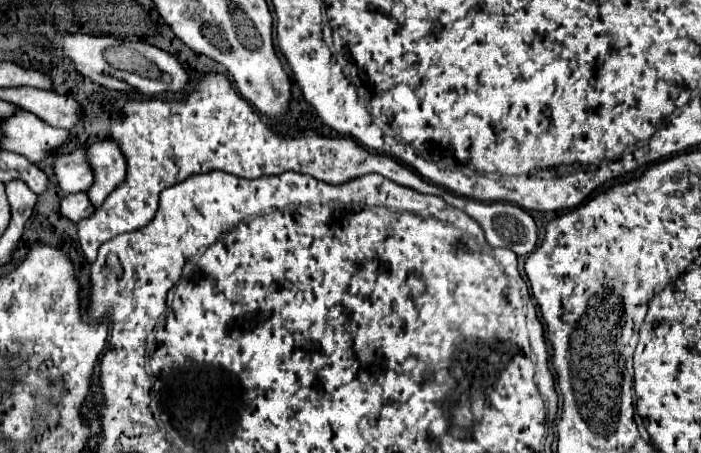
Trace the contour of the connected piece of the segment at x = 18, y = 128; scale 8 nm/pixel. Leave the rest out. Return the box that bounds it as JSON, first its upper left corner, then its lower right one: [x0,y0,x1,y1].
[2,110,70,162]

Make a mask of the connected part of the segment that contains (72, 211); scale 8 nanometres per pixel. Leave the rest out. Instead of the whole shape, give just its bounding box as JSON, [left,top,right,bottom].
[60,192,94,222]

